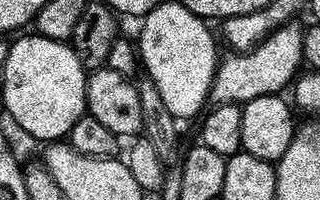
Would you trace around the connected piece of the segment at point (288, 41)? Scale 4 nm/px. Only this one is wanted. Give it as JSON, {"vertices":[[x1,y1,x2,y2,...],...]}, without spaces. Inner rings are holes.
{"vertices":[[286,25,275,29,269,36,257,44,252,51,229,53,218,62,213,77,213,87,209,91,209,99,214,104,235,103,244,105,255,97,276,95,284,92,297,78,303,67,302,28,297,25]]}

